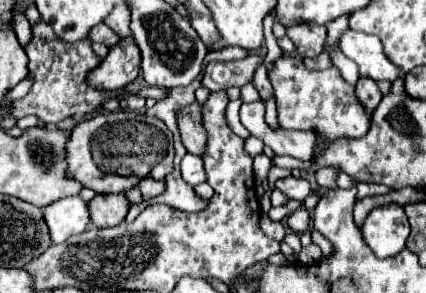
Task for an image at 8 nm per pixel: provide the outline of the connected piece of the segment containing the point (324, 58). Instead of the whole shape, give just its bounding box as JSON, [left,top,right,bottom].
[305,53,331,69]

